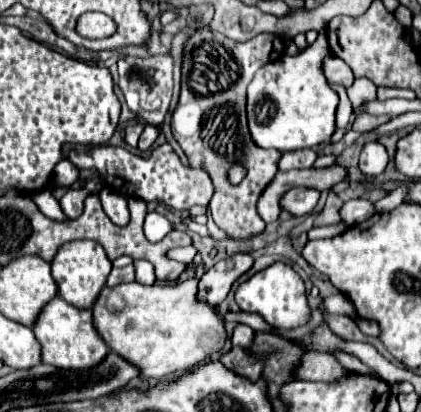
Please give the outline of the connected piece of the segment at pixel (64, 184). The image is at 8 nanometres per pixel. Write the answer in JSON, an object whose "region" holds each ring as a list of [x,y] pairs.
{"region":[[[61,160],[53,172],[55,172],[55,178],[53,178],[55,188],[69,188],[79,176],[79,170],[69,160]]]}

